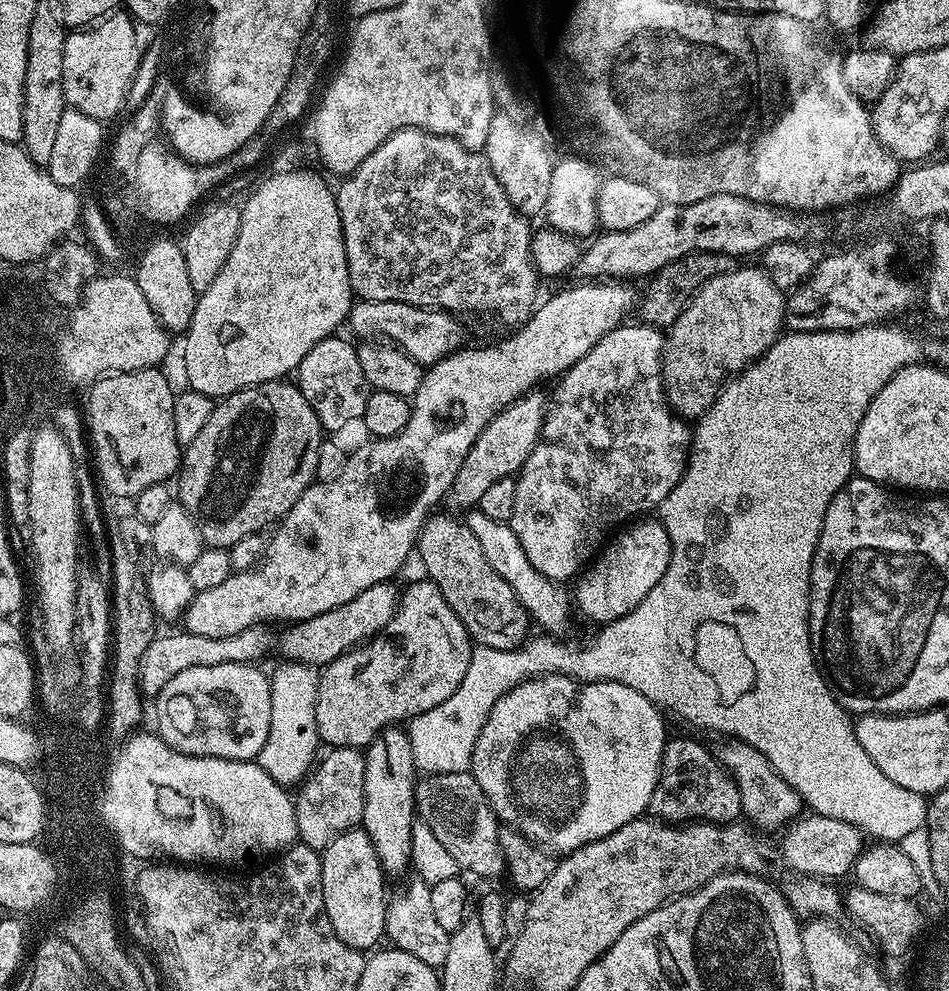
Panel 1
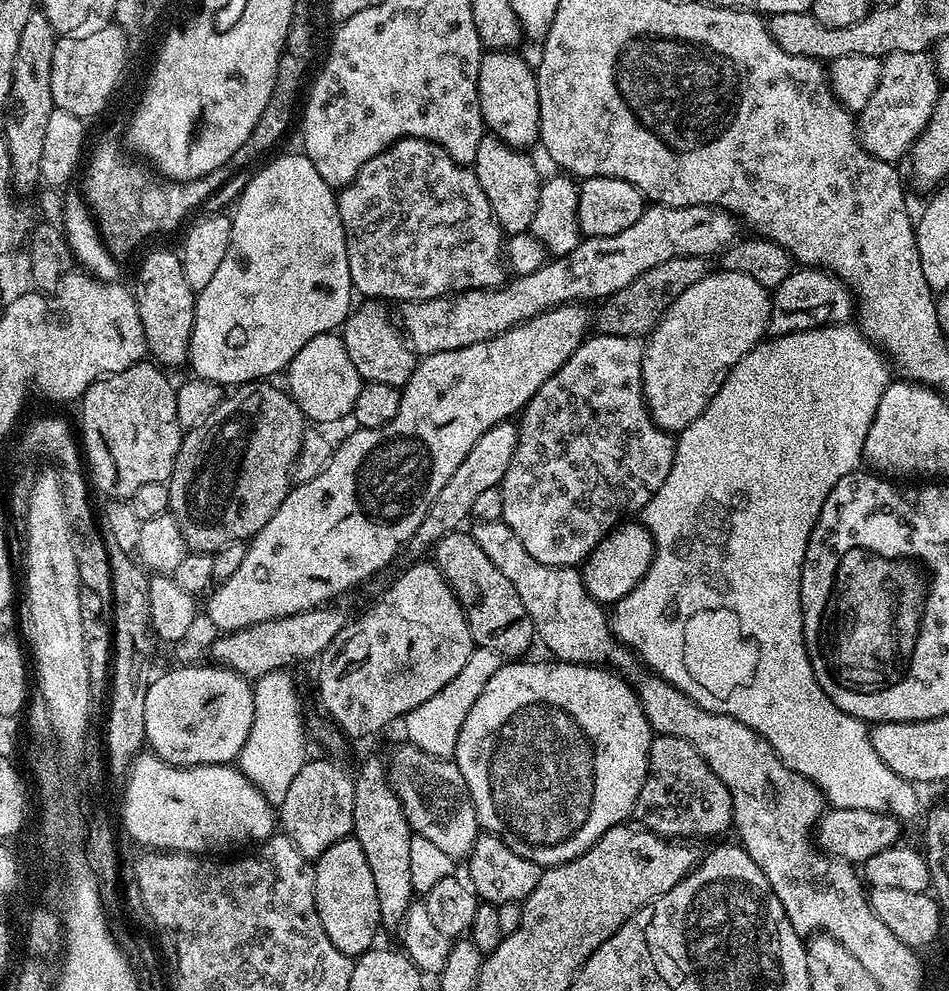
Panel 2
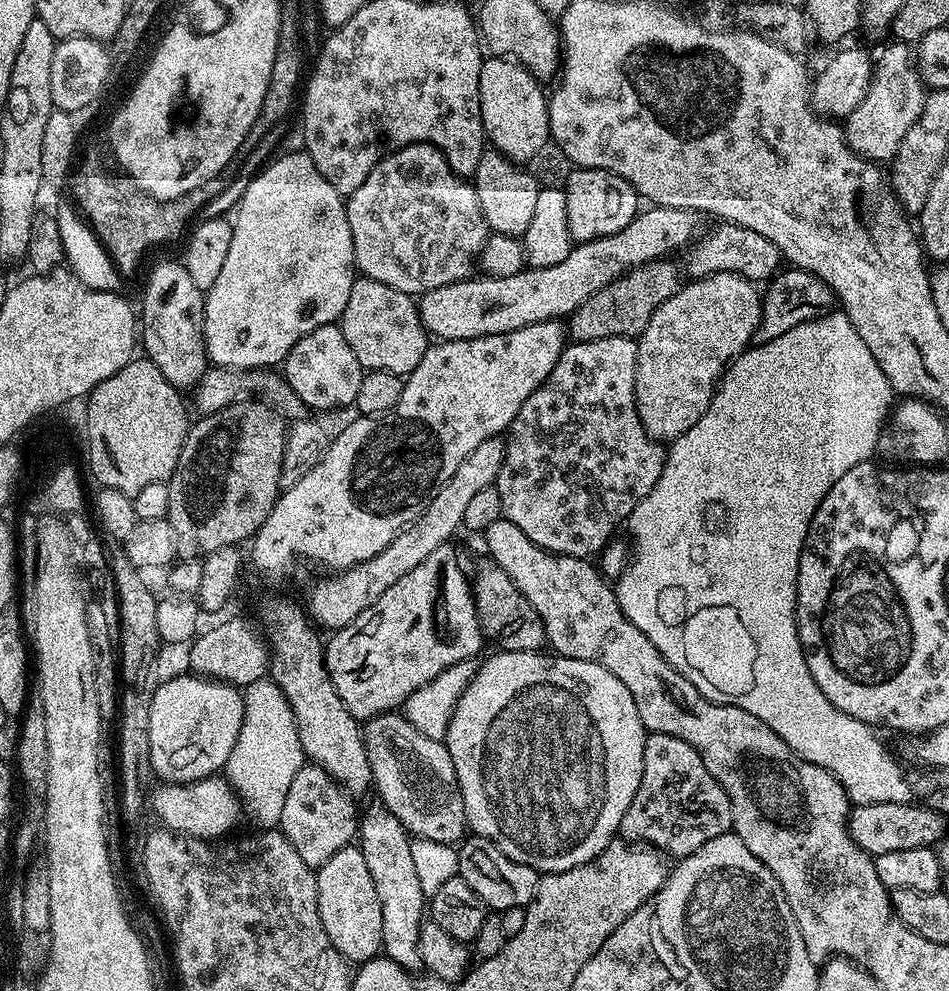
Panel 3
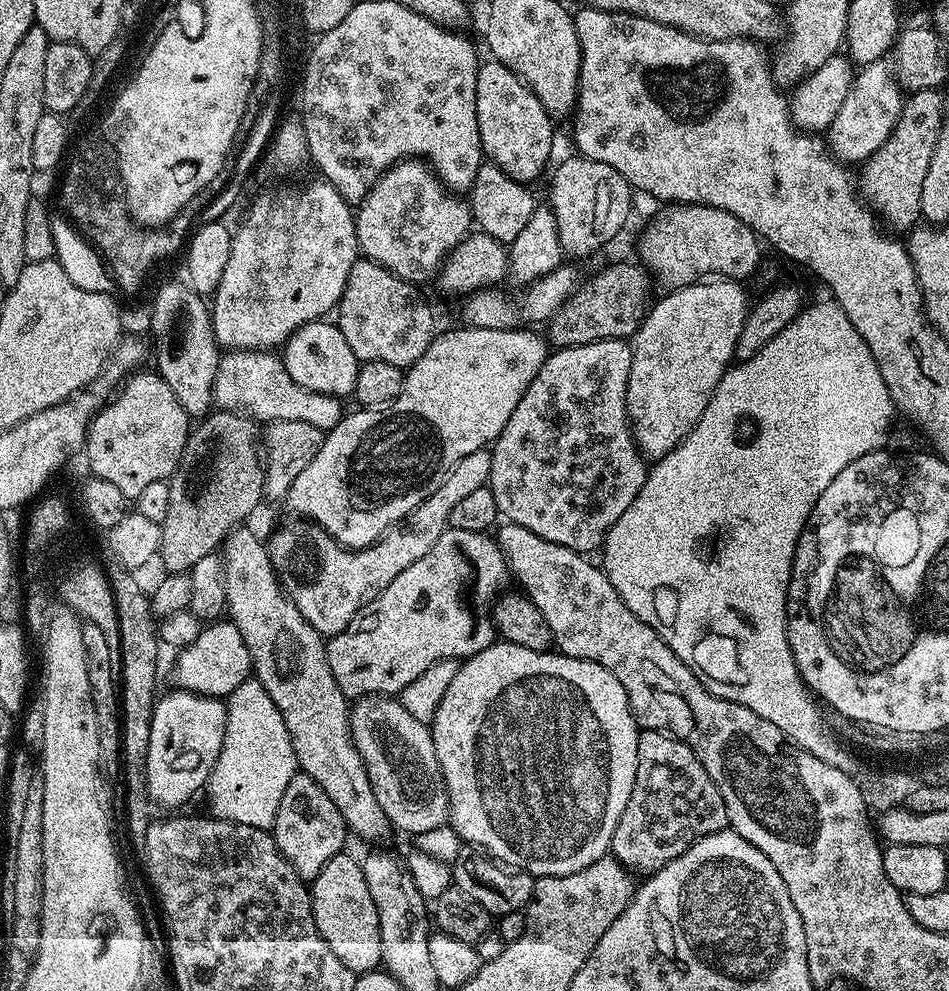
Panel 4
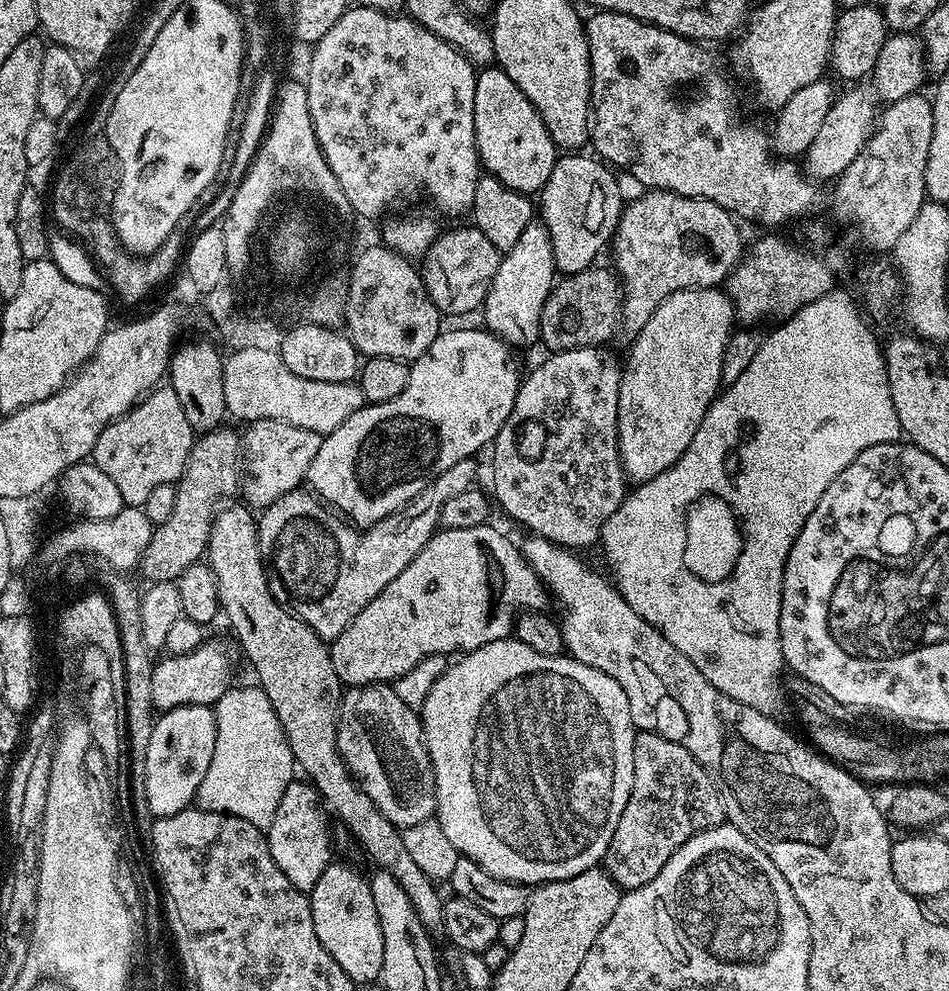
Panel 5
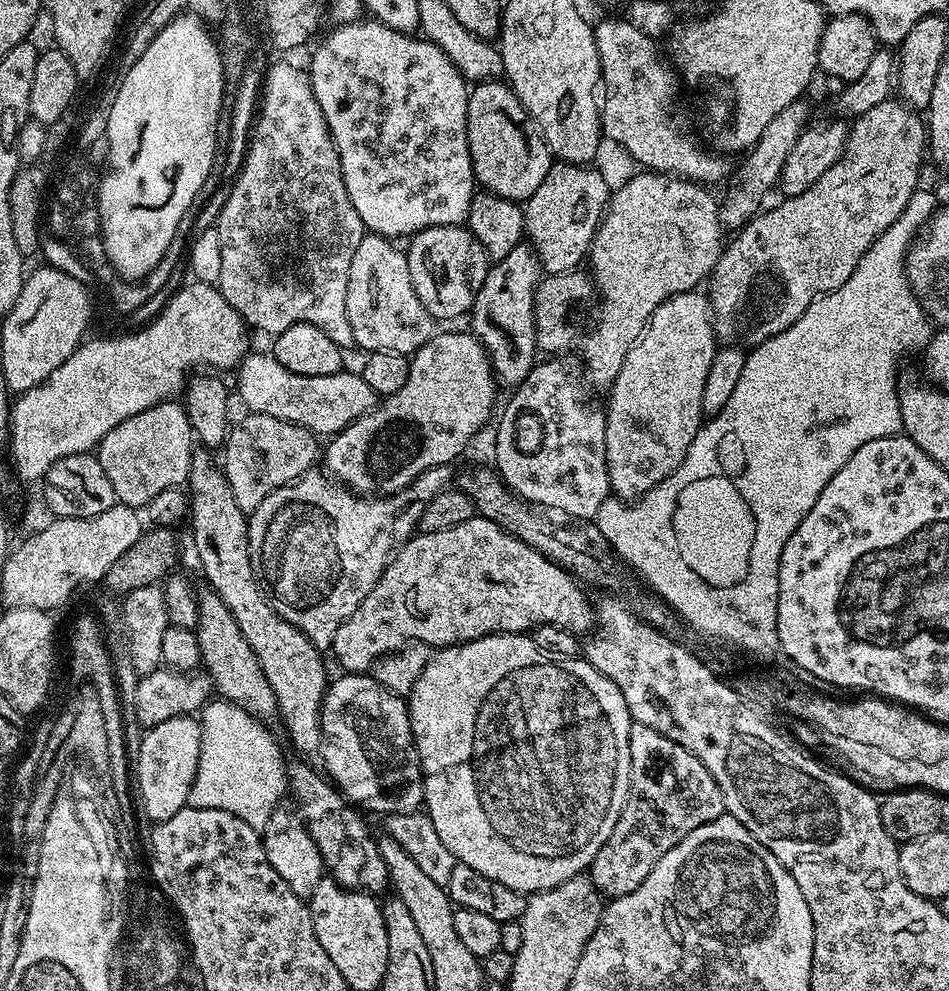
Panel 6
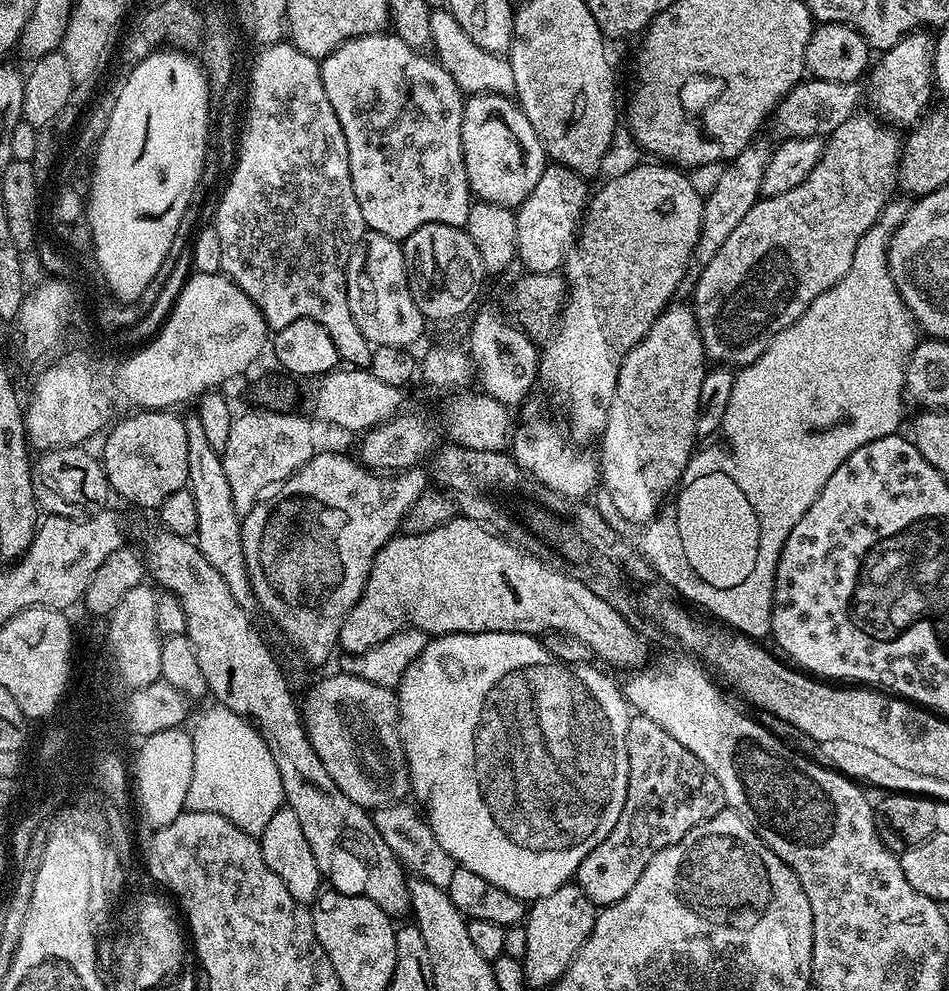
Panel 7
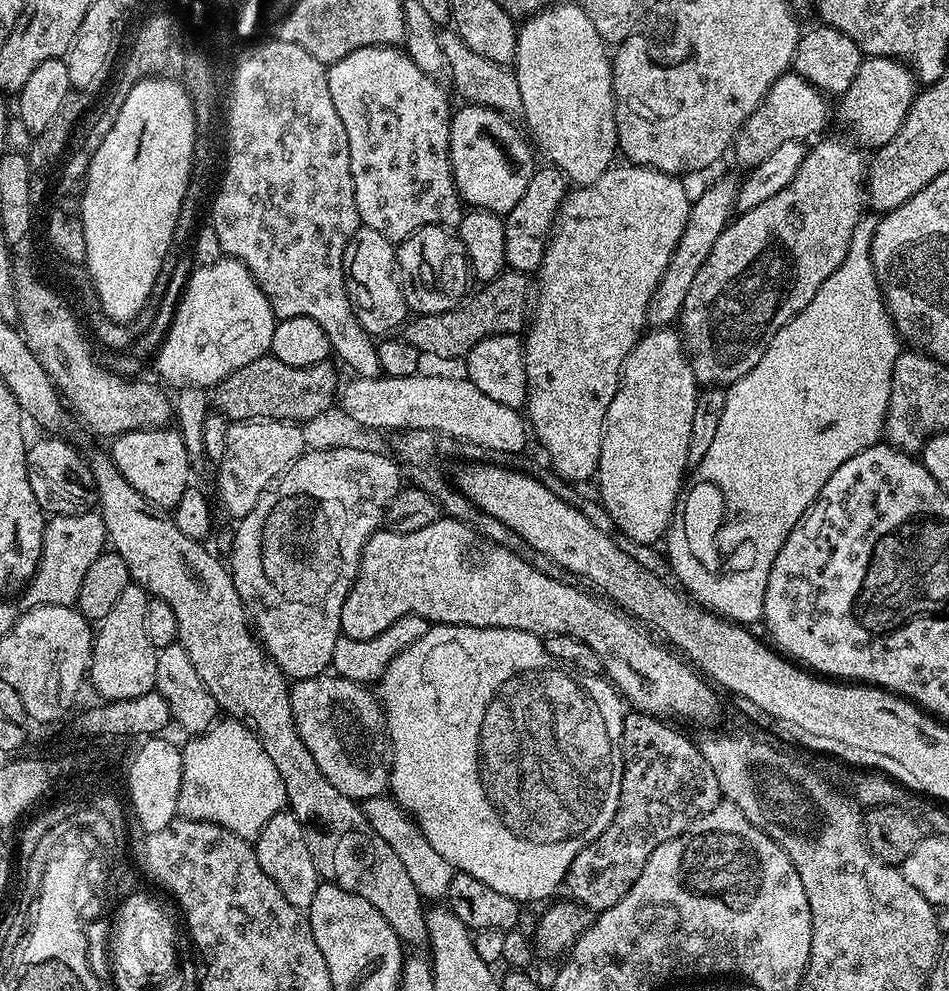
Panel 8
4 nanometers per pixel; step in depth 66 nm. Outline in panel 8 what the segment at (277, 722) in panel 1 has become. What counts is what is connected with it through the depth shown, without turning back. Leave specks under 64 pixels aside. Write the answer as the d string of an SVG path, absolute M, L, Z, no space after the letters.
M221 719L203 734L193 735L182 744L182 786L178 790L178 813L183 819L205 820L230 830L238 838L255 842L266 822L270 822L274 814L285 811L287 803L286 786L282 786L282 778L274 762L270 762L270 754L262 750L262 742L258 742L255 734L240 721Z

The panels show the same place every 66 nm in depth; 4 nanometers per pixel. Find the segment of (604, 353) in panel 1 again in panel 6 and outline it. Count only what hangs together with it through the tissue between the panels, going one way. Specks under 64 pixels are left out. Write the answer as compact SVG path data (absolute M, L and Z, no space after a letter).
M568 358L541 359L532 367L530 374L526 374L524 381L517 384L514 391L509 395L513 396L509 398L508 405L505 406L504 413L500 416L500 425L496 428L496 464L494 463L494 468L508 490L516 497L520 497L531 504L542 503L545 506L554 506L555 509L570 516L573 521L592 522L595 521L598 508L602 506L602 502L610 499L610 493L612 492L612 483L610 482L608 463L606 462L606 412L601 405L599 408L592 401L593 389L586 379L581 365L579 363L576 363L577 365L571 364L570 361L564 359Z

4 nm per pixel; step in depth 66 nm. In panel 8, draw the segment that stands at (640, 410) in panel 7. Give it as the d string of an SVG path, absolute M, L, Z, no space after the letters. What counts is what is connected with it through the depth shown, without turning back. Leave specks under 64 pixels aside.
M671 327L645 331L626 358L624 369L620 372L620 385L614 394L614 402L610 402L608 407L598 469L598 500L609 512L615 531L624 532L624 540L655 545L656 540L665 539L673 523L672 511L675 508L677 511L682 485L686 480L690 422L694 419L697 391L696 375L679 331Z

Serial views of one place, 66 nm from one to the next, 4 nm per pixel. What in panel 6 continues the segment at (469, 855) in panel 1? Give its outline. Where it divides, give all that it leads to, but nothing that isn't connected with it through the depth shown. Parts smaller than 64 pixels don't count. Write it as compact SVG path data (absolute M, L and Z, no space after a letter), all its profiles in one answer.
M349 672L333 679L320 704L320 734L322 737L323 771L340 789L345 800L361 809L391 814L414 812L424 802L424 771L416 753L416 739L410 726L405 697L396 696L377 682L375 675Z

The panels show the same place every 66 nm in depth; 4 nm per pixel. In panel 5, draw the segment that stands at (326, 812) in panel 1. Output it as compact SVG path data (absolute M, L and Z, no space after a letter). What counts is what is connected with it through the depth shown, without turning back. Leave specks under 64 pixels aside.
M294 778L282 793L278 810L274 810L274 822L270 822L266 829L270 858L274 858L278 870L286 874L290 886L305 894L310 894L314 886L318 886L322 870L326 870L334 862L332 832L328 829L328 820L323 811L325 812L325 809L316 787L307 779Z

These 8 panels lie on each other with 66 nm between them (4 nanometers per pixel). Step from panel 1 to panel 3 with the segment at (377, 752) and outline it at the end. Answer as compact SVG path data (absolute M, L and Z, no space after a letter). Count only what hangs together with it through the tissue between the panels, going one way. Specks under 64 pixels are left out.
M373 802L365 812L363 809L358 820L358 847L362 858L366 858L366 867L370 870L370 879L374 882L374 891L378 894L378 902L382 902L382 952L395 964L415 970L415 968L421 967L418 934L421 924L426 920L426 897L418 882L414 858L410 854L411 845L410 833L383 804Z

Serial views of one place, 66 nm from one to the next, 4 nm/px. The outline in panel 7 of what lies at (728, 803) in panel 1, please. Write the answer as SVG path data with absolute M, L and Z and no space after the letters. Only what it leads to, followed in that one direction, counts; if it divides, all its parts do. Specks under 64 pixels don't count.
M639 714L629 719L626 758L630 762L630 774L626 786L626 802L622 802L622 814L618 814L614 830L610 830L610 834L606 834L606 838L602 838L602 842L598 842L598 846L586 854L586 858L582 858L574 877L575 884L586 894L586 898L590 898L590 902L597 906L607 906L626 898L638 878L642 878L642 870L650 866L650 858L654 858L654 854L666 850L666 846L674 846L674 842L686 838L694 826L714 818L714 814L726 808L718 778L714 778L714 774L706 770L706 766L702 766L702 762L698 762L698 758L694 758L694 754L690 754L682 742L678 742L678 738L670 738L670 734L666 734L658 722L650 722L650 718Z

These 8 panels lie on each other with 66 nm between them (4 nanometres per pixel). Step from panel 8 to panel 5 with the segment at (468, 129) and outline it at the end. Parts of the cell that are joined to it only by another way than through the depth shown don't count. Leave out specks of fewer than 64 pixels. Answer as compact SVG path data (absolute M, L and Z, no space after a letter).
M499 66L485 67L476 77L474 138L476 139L476 149L480 155L481 169L487 175L498 178L498 182L510 186L510 190L515 192L539 193L540 189L544 187L546 178L550 178L550 170L554 170L558 159L558 147L547 132L538 110L531 104L530 98L514 84L510 75L506 74Z

